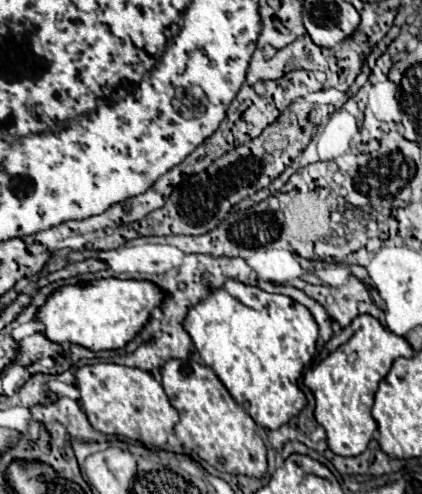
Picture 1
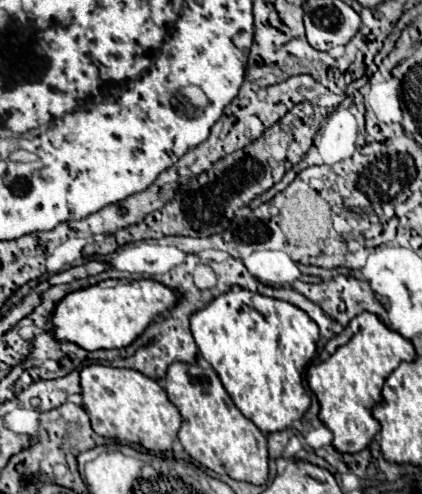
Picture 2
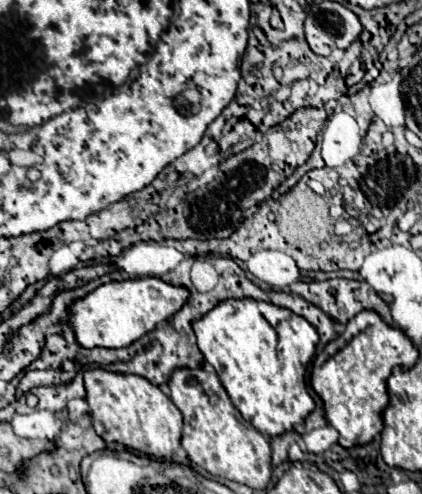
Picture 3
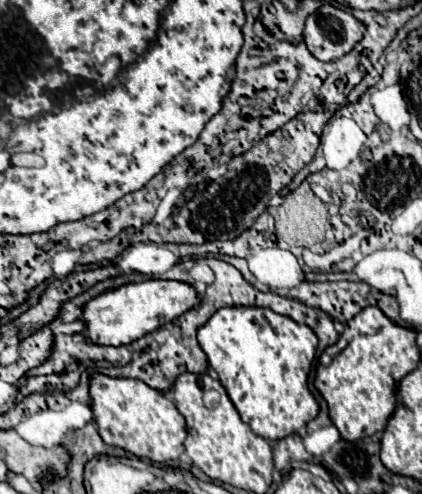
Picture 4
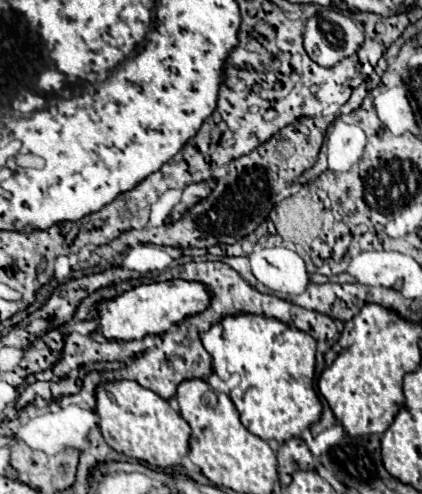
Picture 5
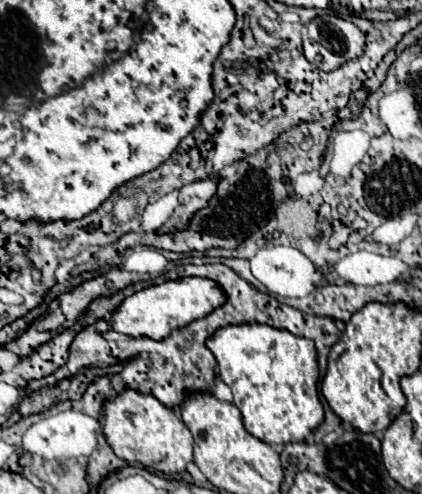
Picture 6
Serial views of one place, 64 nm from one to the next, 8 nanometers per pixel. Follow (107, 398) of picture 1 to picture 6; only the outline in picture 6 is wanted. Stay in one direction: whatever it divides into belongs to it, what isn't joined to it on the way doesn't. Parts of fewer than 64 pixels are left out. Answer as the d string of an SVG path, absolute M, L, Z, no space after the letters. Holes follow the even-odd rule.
M126 390L104 406L102 430L114 454L128 464L140 462L158 474L180 474L192 462L192 434L174 410L162 406L154 396Z

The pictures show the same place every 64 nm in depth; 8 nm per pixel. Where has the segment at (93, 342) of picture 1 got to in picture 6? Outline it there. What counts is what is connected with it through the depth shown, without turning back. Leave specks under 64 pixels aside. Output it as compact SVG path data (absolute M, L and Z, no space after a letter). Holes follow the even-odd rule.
M188 276L188 278L164 282L160 286L144 288L136 294L124 298L120 308L112 314L110 322L116 332L130 334L134 338L148 336L152 340L164 340L164 336L168 336L168 332L182 328L184 324L190 324L192 320L198 320L200 316L208 316L208 312L212 312L212 308L218 308L224 302L226 302L224 290L214 280Z

